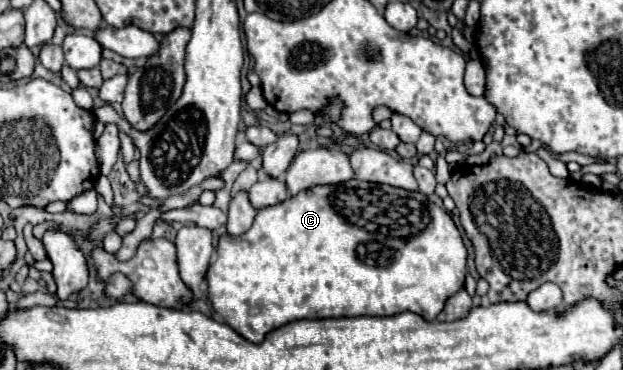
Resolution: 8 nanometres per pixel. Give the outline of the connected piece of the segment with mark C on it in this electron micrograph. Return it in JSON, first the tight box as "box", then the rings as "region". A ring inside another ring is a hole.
{"box":[207,179,467,343],"region":[[[351,179],[347,183],[339,185],[321,185],[311,187],[307,191],[301,191],[295,197],[289,197],[283,203],[277,203],[275,207],[265,207],[257,213],[251,229],[239,237],[223,235],[219,239],[217,247],[217,261],[209,265],[207,271],[207,287],[209,287],[209,301],[213,309],[227,321],[229,327],[233,327],[239,335],[243,335],[251,343],[261,343],[267,333],[299,319],[327,319],[339,317],[357,316],[391,316],[399,311],[411,311],[421,315],[427,321],[435,321],[435,317],[443,311],[447,299],[455,295],[465,285],[467,275],[467,247],[463,243],[463,237],[459,233],[459,227],[455,225],[453,217],[445,211],[445,207],[437,207],[427,199],[427,195],[421,195],[419,191],[405,191],[391,185],[377,185],[377,183],[357,183],[357,179]]]}

